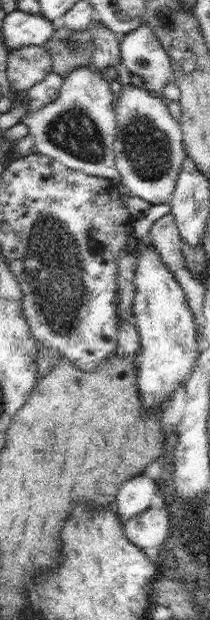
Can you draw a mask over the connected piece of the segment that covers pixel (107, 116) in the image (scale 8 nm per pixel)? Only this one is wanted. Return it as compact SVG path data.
M94 66L79 67L63 77L60 95L40 111L27 112L21 119L29 128L28 137L34 150L55 159L72 170L122 182L114 160L114 144L117 138L115 99L110 80Z

